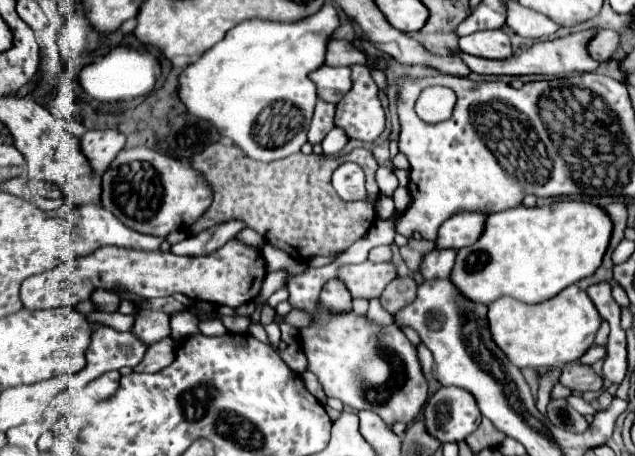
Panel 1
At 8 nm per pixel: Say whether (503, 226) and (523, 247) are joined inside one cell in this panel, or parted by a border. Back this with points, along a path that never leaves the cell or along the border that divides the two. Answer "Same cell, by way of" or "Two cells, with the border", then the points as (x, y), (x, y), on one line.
Same cell, by way of (513, 237)

